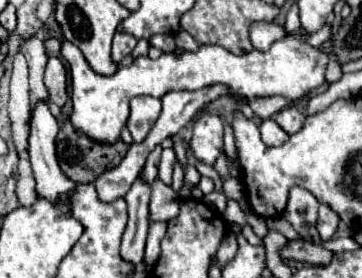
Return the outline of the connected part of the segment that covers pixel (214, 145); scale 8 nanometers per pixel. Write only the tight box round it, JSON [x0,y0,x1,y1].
[189,114,223,166]

